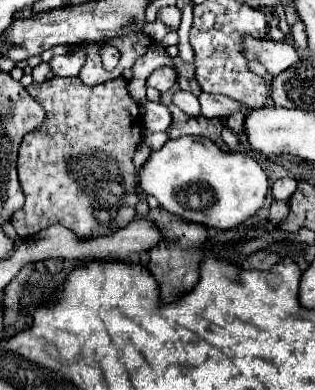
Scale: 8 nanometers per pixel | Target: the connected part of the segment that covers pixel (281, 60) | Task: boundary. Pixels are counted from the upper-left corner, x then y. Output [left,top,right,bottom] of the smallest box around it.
[244,37,298,77]

